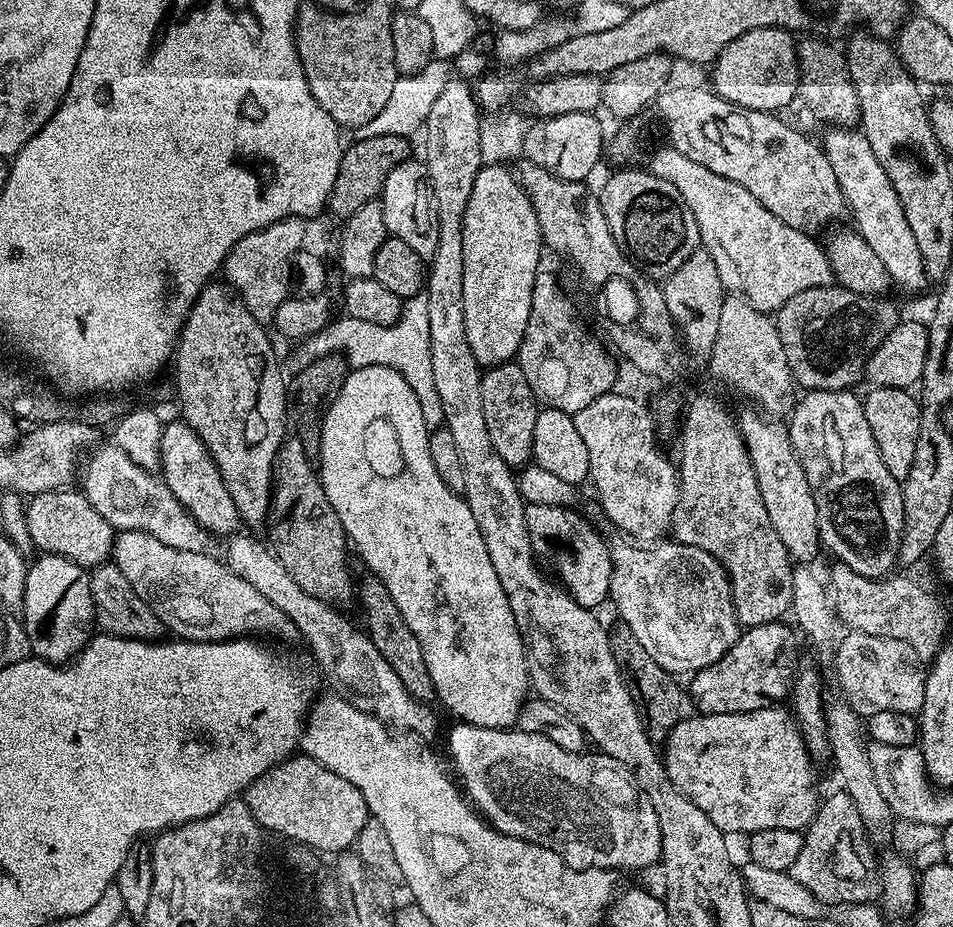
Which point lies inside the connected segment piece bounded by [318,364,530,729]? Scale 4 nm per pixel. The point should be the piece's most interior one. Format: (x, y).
(415, 534)

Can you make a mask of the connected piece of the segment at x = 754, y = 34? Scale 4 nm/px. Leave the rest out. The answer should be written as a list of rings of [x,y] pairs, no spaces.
[[[784,26],[755,28],[731,40],[711,65],[711,91],[726,102],[755,112],[777,113],[800,91],[798,44]]]

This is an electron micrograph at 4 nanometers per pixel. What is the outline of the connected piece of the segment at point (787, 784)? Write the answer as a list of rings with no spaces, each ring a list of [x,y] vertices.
[[[773,706],[738,714],[692,714],[689,720],[688,717],[680,719],[668,733],[668,739],[663,741],[663,763],[670,782],[690,798],[690,802],[694,802],[694,806],[698,806],[720,832],[751,834],[775,828],[800,832],[807,829],[816,817],[822,796],[816,793],[814,757],[804,743],[800,725],[782,709]]]

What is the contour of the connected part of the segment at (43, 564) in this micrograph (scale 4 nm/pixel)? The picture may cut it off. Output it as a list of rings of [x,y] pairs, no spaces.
[[[40,554],[37,557],[24,573],[22,623],[35,659],[66,664],[79,656],[94,635],[96,607],[90,594],[90,575],[82,566],[61,556]]]

